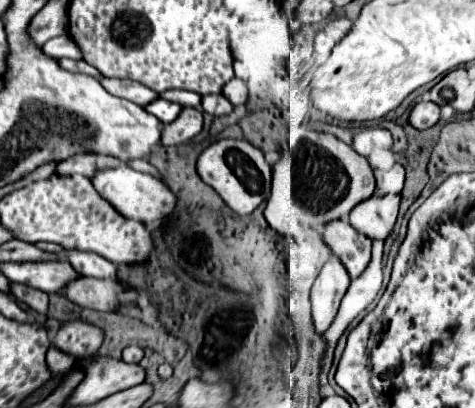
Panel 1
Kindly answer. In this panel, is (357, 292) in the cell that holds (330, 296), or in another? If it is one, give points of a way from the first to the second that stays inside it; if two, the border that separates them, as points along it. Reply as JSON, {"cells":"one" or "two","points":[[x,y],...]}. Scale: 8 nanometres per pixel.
{"cells":"two","points":[[324,334],[331,327],[351,280]]}

